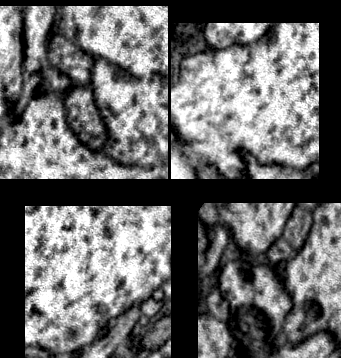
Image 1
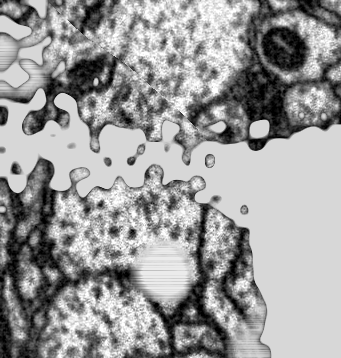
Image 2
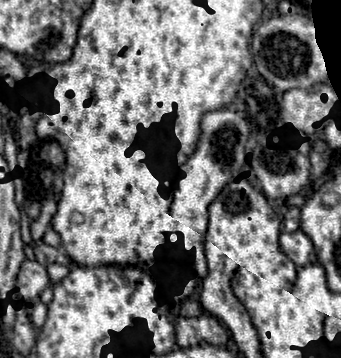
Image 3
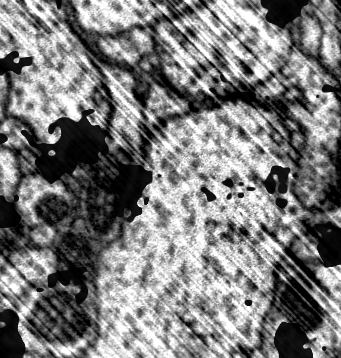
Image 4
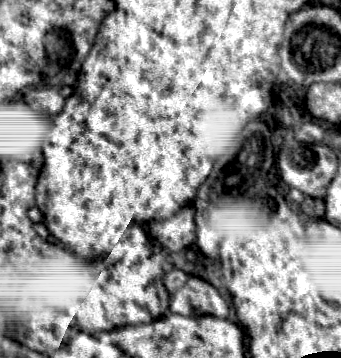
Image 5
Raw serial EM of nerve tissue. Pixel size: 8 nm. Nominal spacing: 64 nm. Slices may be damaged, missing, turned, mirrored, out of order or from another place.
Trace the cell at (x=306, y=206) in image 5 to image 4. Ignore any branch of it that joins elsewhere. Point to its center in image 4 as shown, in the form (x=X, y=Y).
(x=28, y=163)

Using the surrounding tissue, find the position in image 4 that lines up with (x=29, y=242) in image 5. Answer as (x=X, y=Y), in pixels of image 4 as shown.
(x=291, y=107)

